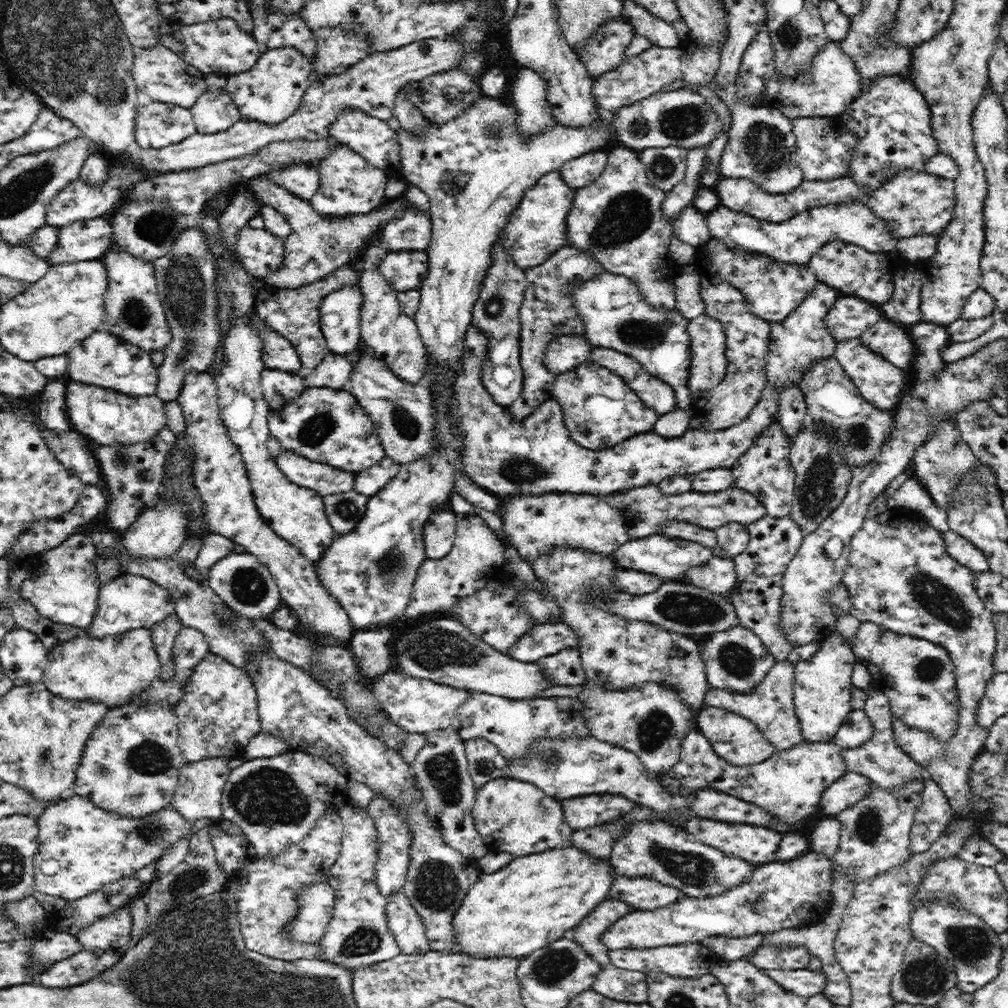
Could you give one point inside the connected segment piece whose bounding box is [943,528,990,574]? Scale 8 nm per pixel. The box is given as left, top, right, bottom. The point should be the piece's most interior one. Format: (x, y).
(963, 550)

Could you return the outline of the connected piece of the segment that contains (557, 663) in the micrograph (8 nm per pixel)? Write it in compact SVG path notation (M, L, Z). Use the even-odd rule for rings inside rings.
M566 646L537 661L546 669L547 675L556 680L556 684L574 686L584 685L587 681L576 646Z

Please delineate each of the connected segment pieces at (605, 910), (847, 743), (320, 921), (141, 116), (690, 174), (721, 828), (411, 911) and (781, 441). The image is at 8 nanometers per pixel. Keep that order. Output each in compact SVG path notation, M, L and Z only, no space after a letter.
M606 900L602 902L602 906L598 906L598 910L594 910L590 916L586 916L582 920L580 926L576 926L574 932L574 940L582 947L584 952L590 955L590 958L601 967L611 965L609 957L609 948L603 941L605 932L623 916L630 913L632 909L624 902L618 900Z
M852 709L843 718L840 728L834 734L833 741L842 748L855 748L858 744L866 742L872 734L872 723L865 710Z
M329 883L314 885L302 894L302 909L289 932L304 942L321 940L326 926L332 922L332 910L336 899Z
M152 101L135 114L134 136L141 148L165 148L197 131L190 109Z
M707 148L690 150L687 157L687 169L682 182L679 182L664 196L660 213L662 219L672 222L684 208L690 206L701 186L702 166L707 158Z
M696 815L692 817L684 828L694 834L694 837L707 846L712 846L720 851L734 854L747 862L766 865L777 861L778 844L782 840L782 834L776 830L768 830L762 826L748 826L748 824L738 824L738 822L718 822L712 818L702 818Z
M396 890L387 897L389 930L404 954L426 954L431 948L426 927L419 912L410 903L404 890Z
M773 417L773 422L752 440L750 448L731 464L730 474L733 485L760 499L767 508L767 515L770 516L780 517L791 514L797 477L797 472L789 459L792 443L792 436L788 436L778 418Z

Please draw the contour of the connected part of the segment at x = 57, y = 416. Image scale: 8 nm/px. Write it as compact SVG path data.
M68 374L50 379L46 389L41 393L43 402L39 404L40 419L56 431L68 431L73 428L67 419L66 394L70 384Z

